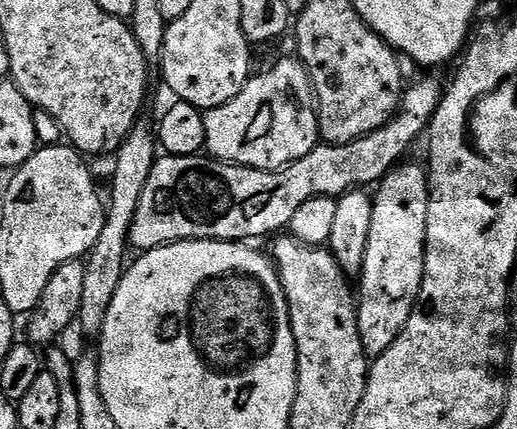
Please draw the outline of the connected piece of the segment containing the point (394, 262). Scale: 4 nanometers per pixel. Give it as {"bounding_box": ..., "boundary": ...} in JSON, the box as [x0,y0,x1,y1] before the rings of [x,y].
{"bounding_box":[357,163,430,358],"boundary":[[[403,163],[381,180],[373,201],[371,233],[368,234],[368,250],[360,277],[362,292],[360,288],[357,301],[360,342],[364,342],[364,350],[370,358],[384,354],[404,330],[412,310],[418,305],[426,273],[430,177],[421,163],[409,163]]]}

